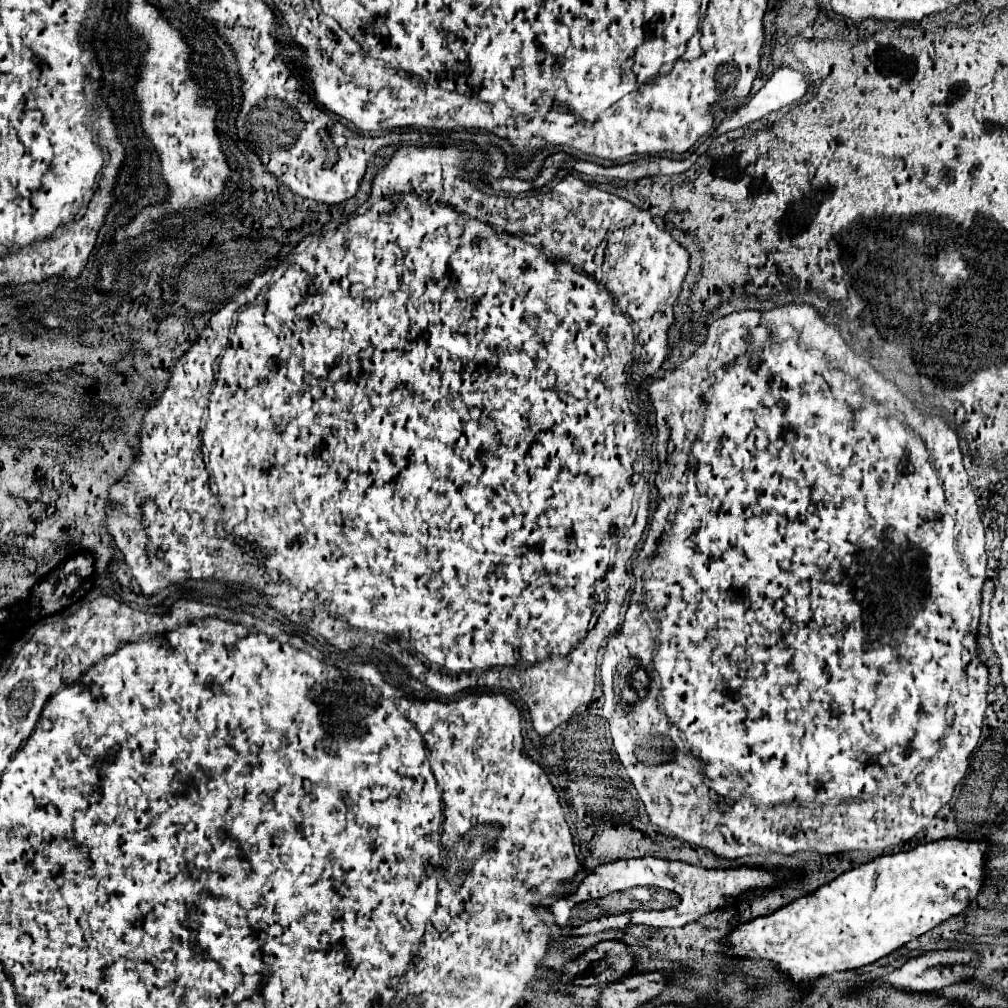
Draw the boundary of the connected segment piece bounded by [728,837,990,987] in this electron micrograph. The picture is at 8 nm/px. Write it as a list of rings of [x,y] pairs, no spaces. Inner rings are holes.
[[[946,837],[918,845],[910,851],[900,851],[896,855],[882,855],[866,865],[842,873],[812,895],[800,897],[770,915],[756,917],[744,925],[738,925],[730,935],[732,949],[728,949],[728,953],[752,959],[770,959],[778,965],[780,971],[788,973],[792,981],[804,983],[806,987],[812,987],[812,983],[822,975],[874,963],[876,959],[890,955],[908,941],[928,933],[936,925],[964,913],[964,909],[968,909],[970,903],[976,901],[986,887],[988,869],[984,855],[988,851],[990,841],[986,839]]]

